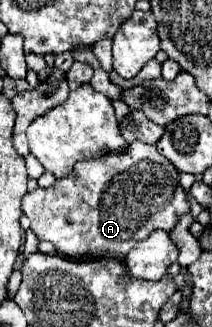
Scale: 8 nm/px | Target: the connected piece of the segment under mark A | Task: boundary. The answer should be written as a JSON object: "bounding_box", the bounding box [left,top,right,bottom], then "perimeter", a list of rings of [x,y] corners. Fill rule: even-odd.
{"bounding_box":[23,143,189,259],"perimeter":[[[131,143],[123,153],[105,153],[99,159],[79,161],[69,177],[57,179],[49,189],[37,189],[23,197],[23,213],[31,221],[31,229],[41,241],[51,241],[59,255],[67,259],[87,259],[99,255],[125,257],[129,249],[147,239],[153,231],[171,231],[179,217],[189,211],[187,193],[179,185],[179,171],[167,161],[155,145]]]}

